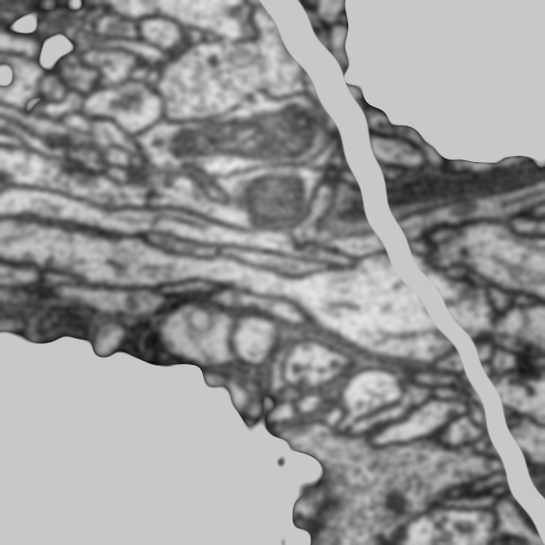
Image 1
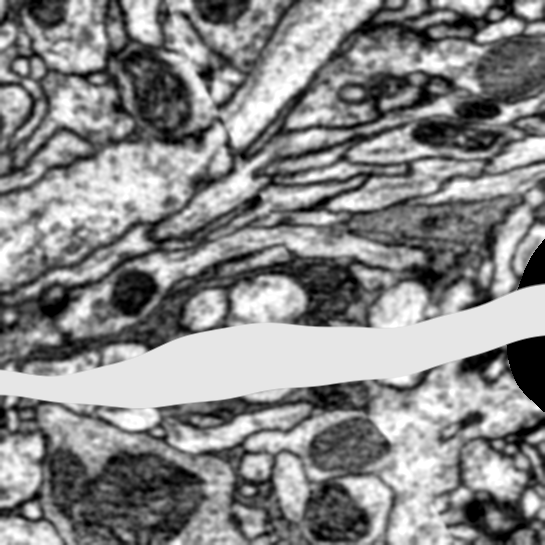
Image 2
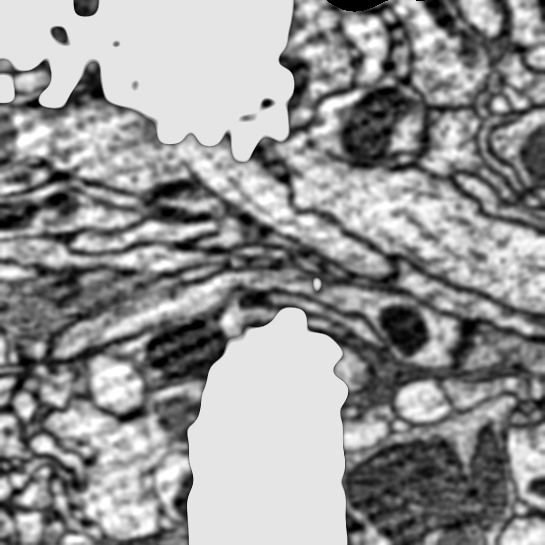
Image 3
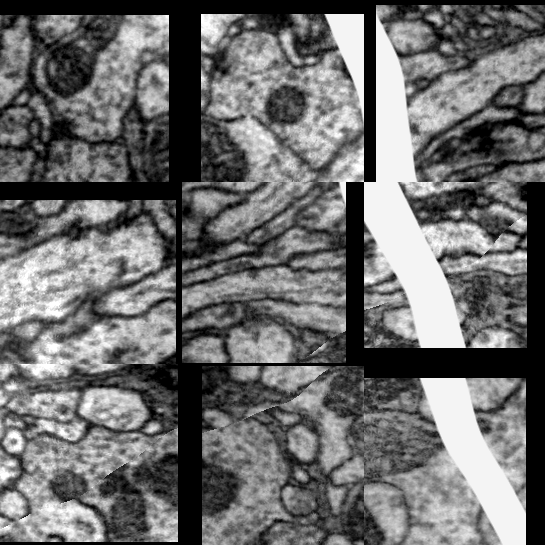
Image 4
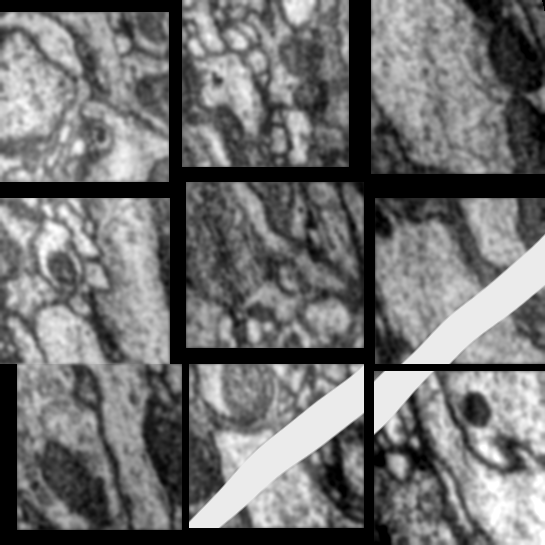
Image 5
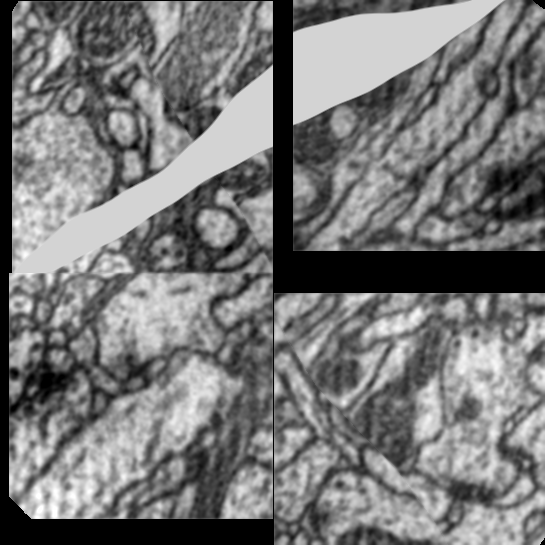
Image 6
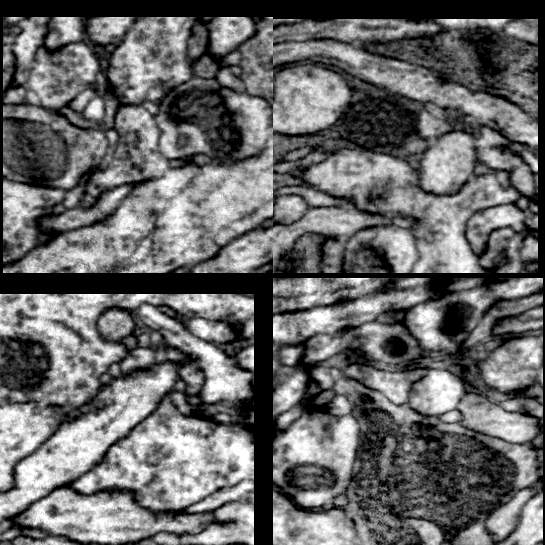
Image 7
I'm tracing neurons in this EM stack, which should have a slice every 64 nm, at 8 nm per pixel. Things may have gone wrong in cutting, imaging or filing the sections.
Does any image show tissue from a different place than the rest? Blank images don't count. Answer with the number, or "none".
5

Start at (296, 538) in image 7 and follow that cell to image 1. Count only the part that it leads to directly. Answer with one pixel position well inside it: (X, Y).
(432, 543)

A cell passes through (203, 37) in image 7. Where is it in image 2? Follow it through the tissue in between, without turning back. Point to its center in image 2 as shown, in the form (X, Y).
(116, 20)

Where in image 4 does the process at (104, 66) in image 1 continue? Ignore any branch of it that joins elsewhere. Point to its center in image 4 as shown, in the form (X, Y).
(316, 109)

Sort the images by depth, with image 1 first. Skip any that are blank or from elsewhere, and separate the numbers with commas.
1, 6, 4, 2, 3, 7

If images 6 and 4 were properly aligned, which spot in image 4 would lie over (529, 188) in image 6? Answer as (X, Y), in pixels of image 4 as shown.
(485, 151)

